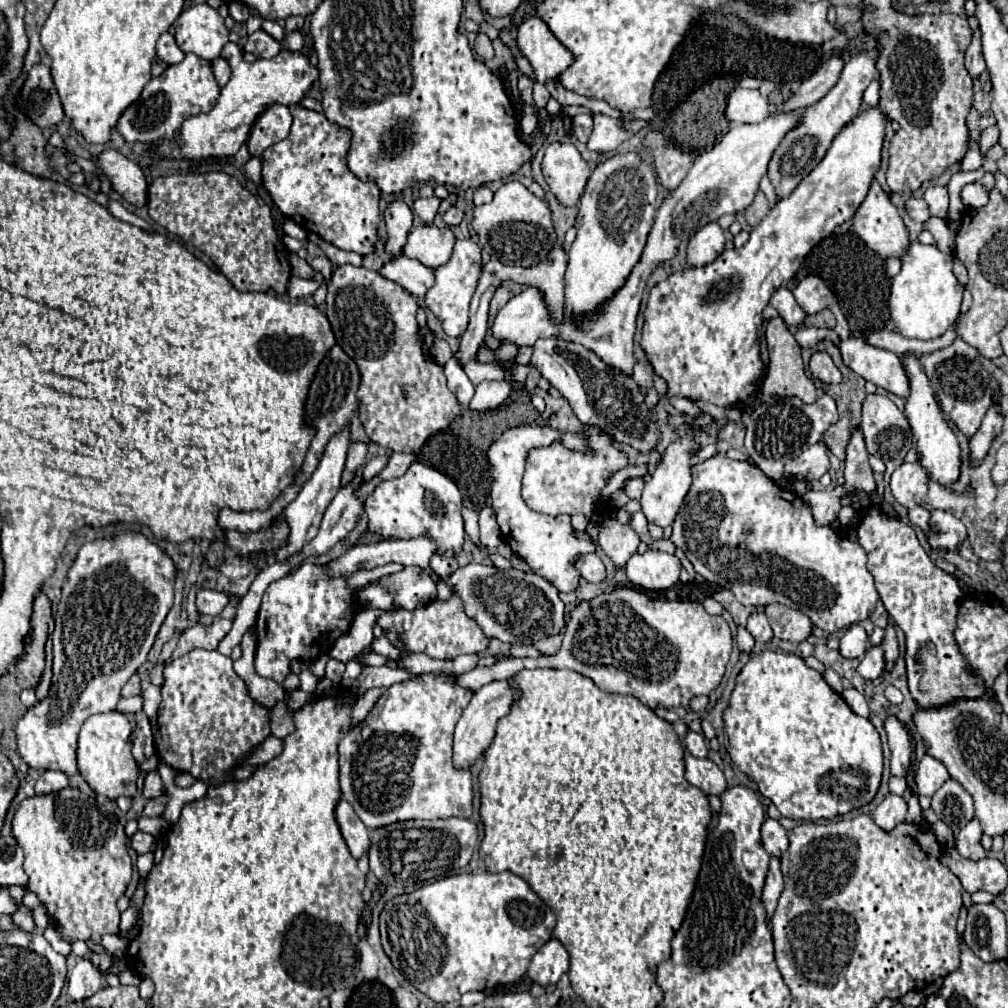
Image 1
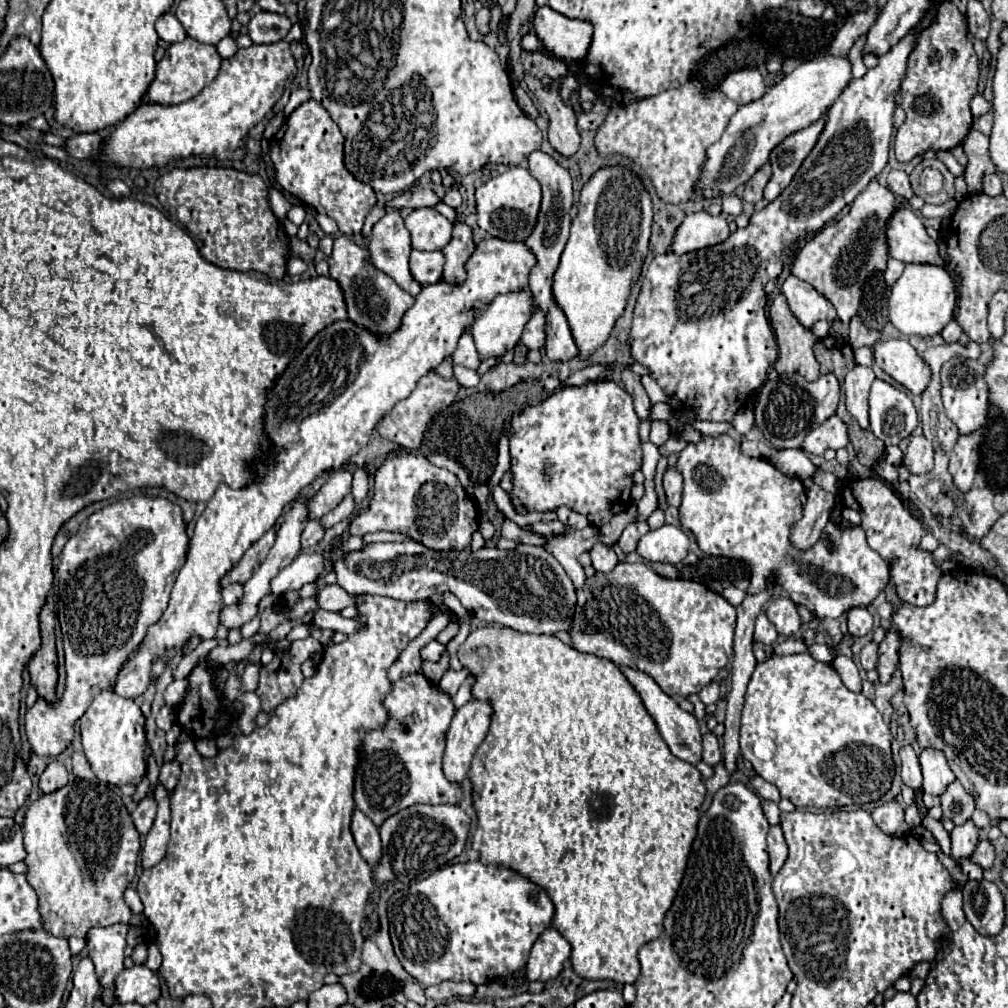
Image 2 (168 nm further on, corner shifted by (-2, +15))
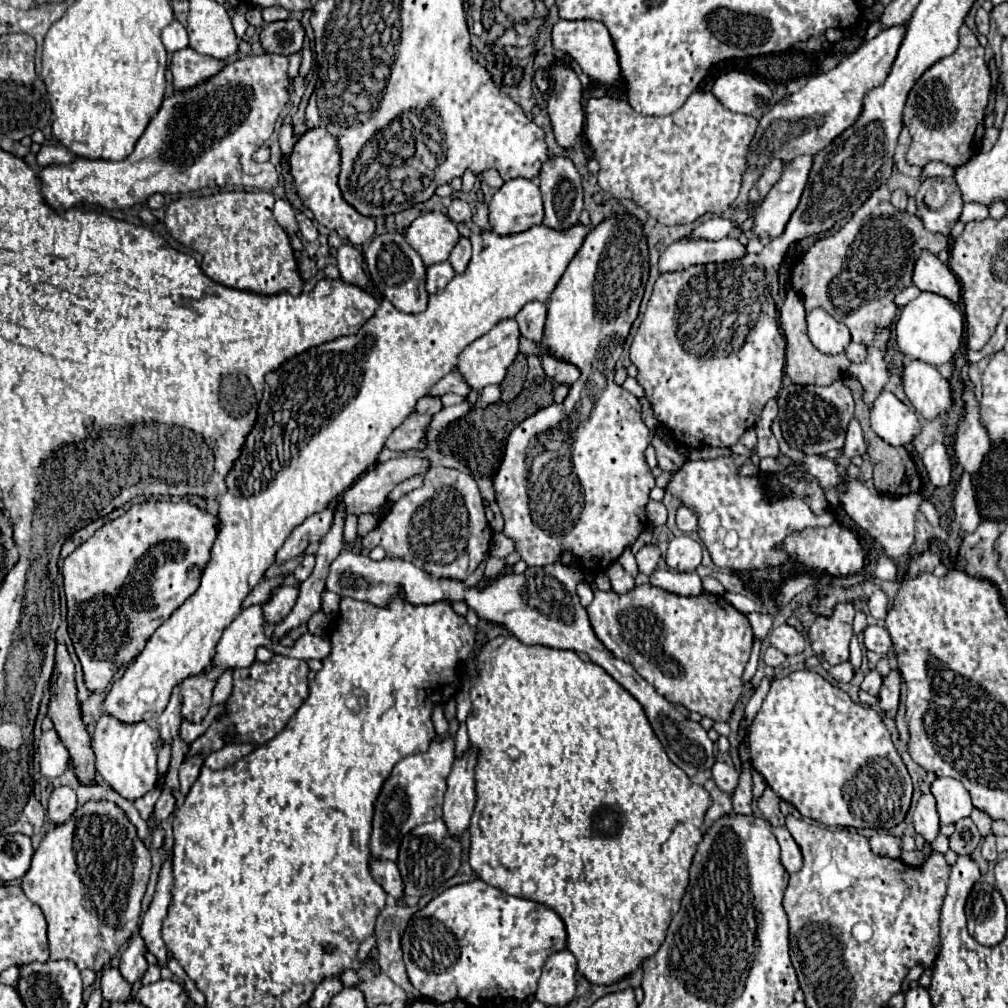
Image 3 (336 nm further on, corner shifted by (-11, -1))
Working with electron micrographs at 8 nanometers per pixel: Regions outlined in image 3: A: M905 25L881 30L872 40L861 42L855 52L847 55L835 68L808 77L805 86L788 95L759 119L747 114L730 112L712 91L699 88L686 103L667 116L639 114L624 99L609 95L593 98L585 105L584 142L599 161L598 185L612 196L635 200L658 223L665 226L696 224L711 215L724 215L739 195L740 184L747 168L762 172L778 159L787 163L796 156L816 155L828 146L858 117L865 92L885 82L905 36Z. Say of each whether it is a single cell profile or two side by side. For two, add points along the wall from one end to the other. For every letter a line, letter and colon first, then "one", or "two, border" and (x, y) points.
A: two, border (759, 119), (746, 148), (745, 161), (747, 167)

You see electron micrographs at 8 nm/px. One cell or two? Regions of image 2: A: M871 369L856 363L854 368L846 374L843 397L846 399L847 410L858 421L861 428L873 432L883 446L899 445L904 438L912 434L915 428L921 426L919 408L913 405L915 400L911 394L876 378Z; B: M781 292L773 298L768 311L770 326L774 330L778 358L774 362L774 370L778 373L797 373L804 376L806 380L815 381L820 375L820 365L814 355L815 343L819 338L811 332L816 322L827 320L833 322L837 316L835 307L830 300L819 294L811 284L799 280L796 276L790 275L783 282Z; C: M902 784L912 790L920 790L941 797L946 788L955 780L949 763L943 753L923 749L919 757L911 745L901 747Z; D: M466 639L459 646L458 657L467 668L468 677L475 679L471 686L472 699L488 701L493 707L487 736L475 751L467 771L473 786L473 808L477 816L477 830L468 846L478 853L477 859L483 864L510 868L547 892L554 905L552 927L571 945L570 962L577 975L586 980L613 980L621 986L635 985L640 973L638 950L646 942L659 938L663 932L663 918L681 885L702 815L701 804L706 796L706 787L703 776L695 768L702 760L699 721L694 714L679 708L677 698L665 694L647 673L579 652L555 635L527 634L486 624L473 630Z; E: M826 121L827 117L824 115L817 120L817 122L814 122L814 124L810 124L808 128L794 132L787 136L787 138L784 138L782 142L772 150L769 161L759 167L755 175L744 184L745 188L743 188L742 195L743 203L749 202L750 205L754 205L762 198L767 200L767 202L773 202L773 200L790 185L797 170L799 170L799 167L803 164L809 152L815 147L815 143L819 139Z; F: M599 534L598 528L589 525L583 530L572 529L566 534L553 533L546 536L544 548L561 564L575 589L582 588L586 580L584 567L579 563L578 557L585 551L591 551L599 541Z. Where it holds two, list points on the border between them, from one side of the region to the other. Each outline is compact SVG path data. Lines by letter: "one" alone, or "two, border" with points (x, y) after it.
A: two, border (876, 378), (871, 383), (867, 396), (868, 428)
B: two, border (781, 291), (794, 317), (805, 328), (809, 329)
C: two, border (918, 757), (921, 773), (922, 788)
D: two, border (618, 665), (618, 669), (636, 691), (654, 721), (668, 749), (694, 765)
E: two, border (769, 161), (771, 174), (763, 188), (763, 197)
F: one

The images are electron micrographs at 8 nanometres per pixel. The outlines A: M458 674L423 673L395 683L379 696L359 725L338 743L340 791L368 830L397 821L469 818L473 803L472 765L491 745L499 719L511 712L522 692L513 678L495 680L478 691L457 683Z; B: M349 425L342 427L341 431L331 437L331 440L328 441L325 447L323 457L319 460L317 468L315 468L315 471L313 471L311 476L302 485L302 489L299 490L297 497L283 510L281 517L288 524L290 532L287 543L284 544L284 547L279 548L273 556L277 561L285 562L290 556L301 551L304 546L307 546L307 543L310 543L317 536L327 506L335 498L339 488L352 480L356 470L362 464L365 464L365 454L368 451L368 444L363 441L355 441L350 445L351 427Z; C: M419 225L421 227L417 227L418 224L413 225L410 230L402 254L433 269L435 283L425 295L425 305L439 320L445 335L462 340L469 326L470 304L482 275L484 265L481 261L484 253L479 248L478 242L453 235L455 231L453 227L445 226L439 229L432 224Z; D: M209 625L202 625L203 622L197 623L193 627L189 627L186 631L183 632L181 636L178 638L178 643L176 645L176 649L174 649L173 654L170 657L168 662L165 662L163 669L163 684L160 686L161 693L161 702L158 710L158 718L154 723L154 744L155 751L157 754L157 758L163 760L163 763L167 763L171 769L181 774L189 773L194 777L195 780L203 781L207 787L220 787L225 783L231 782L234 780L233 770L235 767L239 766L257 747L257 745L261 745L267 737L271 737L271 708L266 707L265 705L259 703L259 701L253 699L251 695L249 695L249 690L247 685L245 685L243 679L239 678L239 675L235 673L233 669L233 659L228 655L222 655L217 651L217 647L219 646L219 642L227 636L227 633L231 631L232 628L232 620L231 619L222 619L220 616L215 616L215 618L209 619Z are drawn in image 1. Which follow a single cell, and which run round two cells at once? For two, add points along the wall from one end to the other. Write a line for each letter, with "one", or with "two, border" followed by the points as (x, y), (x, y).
A: two, border (474, 691), (455, 723), (452, 746), (452, 762), (457, 767), (470, 768)
B: two, border (350, 445), (341, 474), (342, 484)
C: two, border (458, 238), (452, 246), (448, 259), (433, 269)
D: two, border (215, 649), (196, 647), (170, 660)

